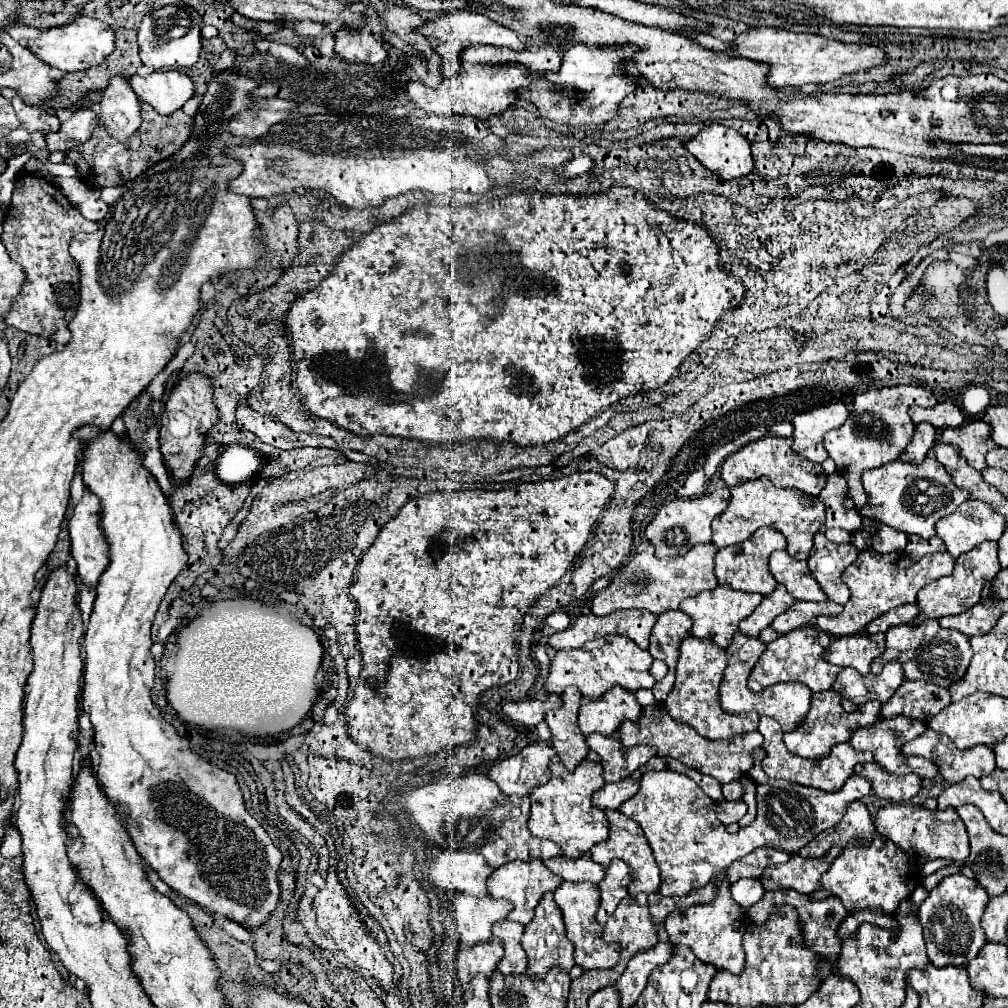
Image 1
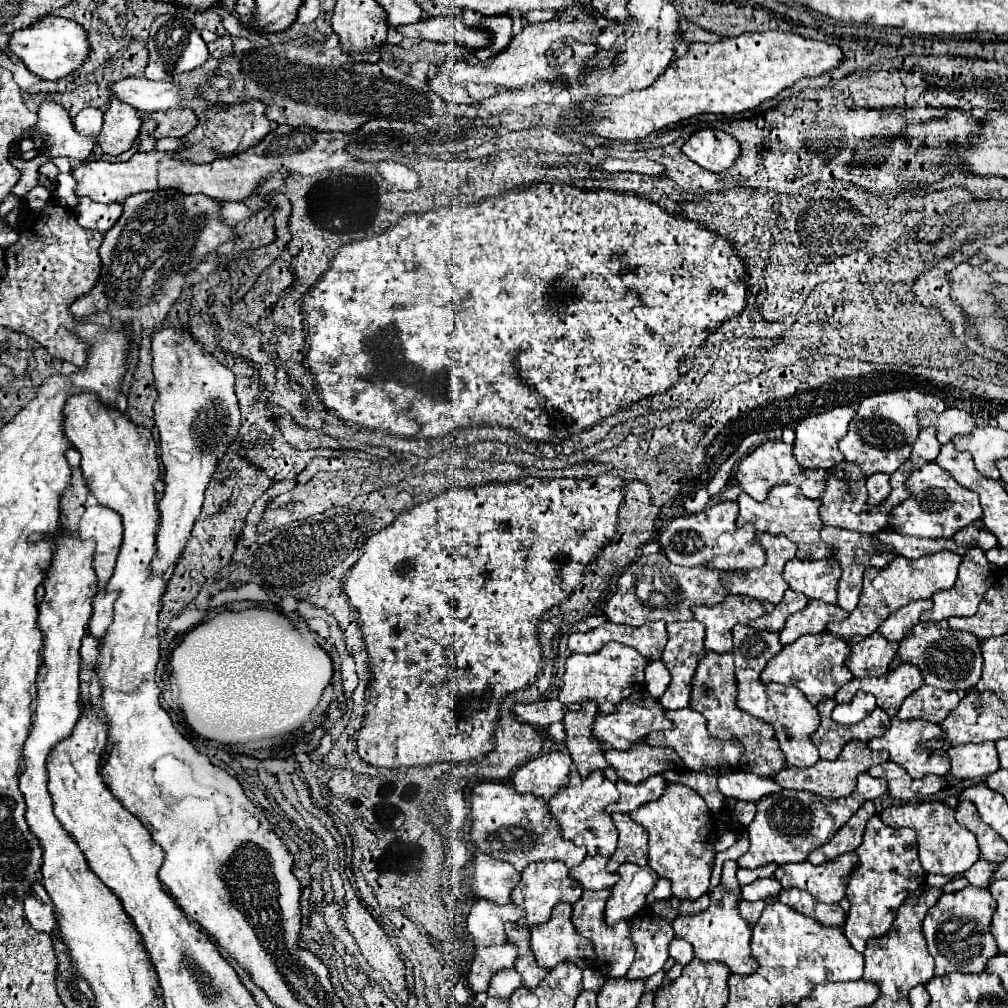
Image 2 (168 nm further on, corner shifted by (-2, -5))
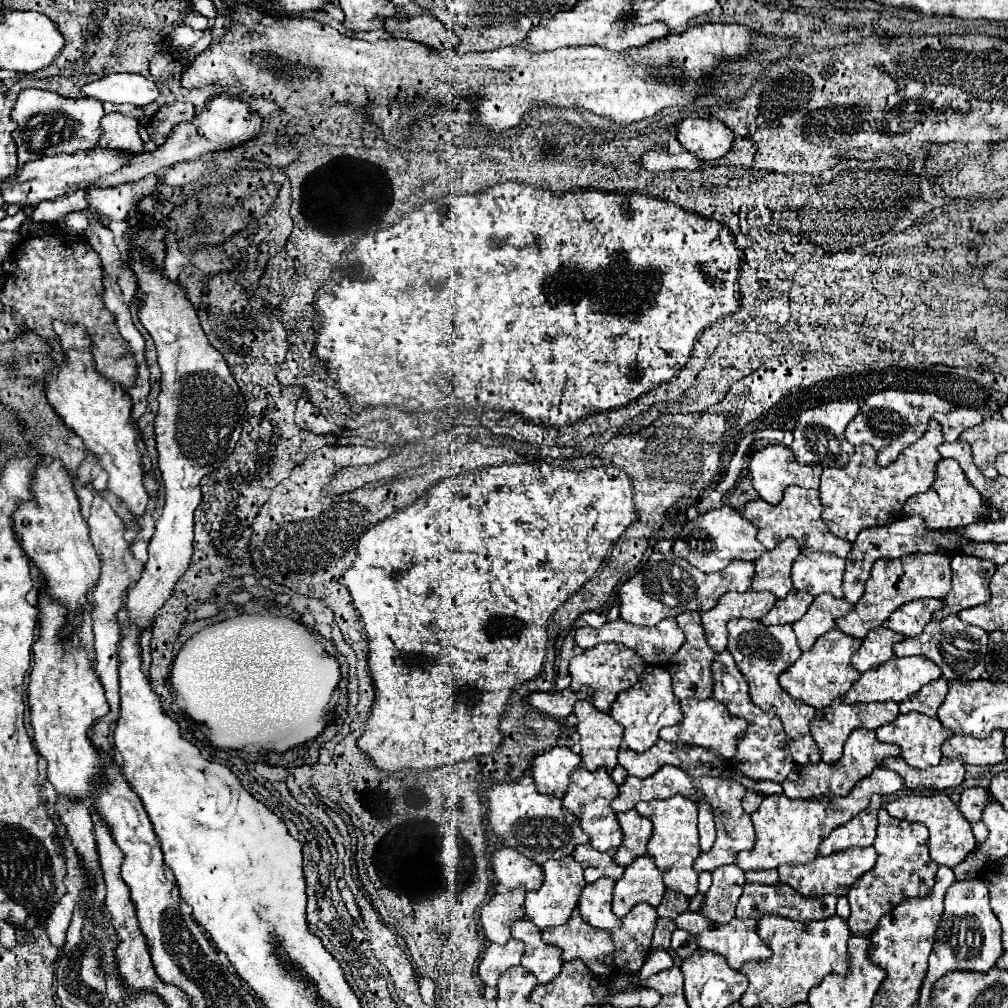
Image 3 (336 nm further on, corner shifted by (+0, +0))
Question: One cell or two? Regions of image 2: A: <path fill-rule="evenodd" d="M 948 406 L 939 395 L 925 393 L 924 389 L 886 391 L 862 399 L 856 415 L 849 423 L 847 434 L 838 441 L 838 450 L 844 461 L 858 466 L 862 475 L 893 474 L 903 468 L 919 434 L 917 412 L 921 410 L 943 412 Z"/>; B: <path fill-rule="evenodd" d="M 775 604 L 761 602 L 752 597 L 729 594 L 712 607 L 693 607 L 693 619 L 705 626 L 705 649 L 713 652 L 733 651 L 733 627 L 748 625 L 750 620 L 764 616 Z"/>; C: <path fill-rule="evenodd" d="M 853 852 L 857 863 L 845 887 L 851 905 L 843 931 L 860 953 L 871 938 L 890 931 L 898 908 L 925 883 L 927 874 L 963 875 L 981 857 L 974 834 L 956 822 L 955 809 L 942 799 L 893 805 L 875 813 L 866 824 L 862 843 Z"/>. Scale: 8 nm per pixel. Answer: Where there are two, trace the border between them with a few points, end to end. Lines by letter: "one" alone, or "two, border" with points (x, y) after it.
A: one
B: one
C: two, border (879, 813), (878, 816), (890, 828), (910, 828), (914, 831), (918, 861), (927, 873)

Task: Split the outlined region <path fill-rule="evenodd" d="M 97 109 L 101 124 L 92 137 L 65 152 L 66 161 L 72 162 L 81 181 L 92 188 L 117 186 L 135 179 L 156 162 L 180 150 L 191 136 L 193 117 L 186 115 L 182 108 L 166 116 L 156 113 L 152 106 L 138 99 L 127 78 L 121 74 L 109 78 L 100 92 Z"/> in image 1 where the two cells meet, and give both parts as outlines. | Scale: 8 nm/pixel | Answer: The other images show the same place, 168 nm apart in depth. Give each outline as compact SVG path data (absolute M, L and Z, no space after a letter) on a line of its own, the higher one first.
M121 74L109 78L97 109L104 130L118 141L126 141L141 125L141 101Z
M141 102L140 115L140 127L126 141L113 139L104 130L103 125L99 124L86 143L65 152L66 161L72 162L76 167L78 176L84 184L92 185L92 188L105 188L131 181L156 162L180 150L191 136L194 119L186 115L182 108L171 115L162 116L156 113L152 106Z

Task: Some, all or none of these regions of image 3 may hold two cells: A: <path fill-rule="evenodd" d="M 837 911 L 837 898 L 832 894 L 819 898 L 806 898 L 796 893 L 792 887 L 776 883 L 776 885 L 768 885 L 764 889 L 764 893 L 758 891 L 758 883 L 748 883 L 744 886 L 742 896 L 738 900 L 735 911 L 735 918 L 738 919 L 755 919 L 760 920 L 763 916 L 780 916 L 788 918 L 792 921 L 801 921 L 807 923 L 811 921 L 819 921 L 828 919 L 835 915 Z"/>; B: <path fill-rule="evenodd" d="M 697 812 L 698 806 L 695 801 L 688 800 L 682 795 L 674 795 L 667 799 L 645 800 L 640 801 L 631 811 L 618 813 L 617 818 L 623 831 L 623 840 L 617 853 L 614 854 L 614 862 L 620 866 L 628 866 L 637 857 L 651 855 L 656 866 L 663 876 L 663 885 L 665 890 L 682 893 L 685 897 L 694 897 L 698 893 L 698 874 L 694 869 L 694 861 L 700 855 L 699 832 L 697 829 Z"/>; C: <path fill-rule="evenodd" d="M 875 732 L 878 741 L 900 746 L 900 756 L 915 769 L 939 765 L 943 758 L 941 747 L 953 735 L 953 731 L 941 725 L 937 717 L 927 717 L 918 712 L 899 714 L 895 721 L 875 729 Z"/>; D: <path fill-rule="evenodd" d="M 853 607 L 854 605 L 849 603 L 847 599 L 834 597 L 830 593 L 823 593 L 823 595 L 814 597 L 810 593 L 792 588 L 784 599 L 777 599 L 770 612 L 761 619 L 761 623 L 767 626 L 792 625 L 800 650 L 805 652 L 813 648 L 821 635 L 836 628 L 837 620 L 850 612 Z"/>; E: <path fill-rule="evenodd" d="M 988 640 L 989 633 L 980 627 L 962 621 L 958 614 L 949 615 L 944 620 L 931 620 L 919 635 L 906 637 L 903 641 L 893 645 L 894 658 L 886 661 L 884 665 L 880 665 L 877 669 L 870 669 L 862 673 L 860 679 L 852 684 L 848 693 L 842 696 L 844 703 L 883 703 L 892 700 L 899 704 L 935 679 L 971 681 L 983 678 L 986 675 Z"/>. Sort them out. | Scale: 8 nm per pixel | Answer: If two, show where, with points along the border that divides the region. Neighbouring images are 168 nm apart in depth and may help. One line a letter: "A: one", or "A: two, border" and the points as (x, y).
A: one
B: two, border (635, 810), (645, 816), (652, 824), (651, 835), (646, 844), (647, 853)
C: one
D: two, border (815, 597), (807, 611), (792, 625)
E: two, border (895, 656), (926, 656), (939, 667), (943, 677)

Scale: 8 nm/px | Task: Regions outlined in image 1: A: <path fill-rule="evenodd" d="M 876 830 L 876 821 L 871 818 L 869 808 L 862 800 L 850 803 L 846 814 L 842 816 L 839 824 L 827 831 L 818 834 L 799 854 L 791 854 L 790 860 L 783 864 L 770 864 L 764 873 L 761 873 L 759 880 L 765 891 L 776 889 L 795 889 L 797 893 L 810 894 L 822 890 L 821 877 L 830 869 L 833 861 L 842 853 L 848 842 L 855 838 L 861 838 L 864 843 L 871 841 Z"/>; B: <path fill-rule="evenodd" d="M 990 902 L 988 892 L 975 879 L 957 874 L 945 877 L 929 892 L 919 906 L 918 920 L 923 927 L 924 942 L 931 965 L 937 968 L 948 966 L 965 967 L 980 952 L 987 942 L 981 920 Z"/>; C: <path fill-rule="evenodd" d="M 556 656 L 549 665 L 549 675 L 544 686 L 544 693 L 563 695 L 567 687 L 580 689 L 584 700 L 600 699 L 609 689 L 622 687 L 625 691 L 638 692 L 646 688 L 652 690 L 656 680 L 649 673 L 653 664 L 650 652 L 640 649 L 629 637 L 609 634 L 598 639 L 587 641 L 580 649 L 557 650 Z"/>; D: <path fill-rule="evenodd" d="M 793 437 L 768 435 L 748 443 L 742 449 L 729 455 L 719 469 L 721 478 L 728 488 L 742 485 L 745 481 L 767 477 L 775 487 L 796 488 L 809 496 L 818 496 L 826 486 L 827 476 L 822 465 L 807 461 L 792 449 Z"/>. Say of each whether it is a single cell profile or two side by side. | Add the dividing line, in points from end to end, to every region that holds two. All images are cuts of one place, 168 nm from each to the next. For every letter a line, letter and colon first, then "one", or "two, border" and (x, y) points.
A: two, border (842, 848), (838, 845), (832, 846), (823, 855), (818, 857), (804, 857), (798, 854)
B: one
C: one
D: one

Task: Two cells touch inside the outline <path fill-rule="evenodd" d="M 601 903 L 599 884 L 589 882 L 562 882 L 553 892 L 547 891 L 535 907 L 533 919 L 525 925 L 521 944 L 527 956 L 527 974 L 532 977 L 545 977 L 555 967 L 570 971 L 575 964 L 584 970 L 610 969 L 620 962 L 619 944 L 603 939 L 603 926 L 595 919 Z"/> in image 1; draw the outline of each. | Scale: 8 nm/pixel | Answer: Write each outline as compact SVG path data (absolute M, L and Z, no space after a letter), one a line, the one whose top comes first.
M562 882L553 893L563 916L566 936L575 946L573 954L575 964L584 970L615 967L620 962L621 950L619 944L603 939L603 926L595 919L601 903L599 884Z
M547 891L535 907L533 919L525 925L521 944L527 956L527 974L532 977L545 977L546 973L555 967L570 971L575 966L575 946L568 940L563 924L563 916L556 904L554 893Z

